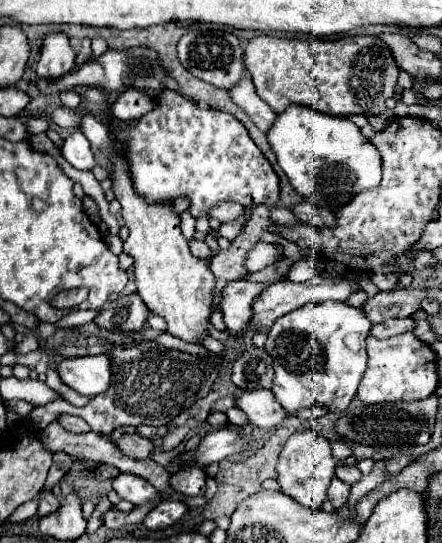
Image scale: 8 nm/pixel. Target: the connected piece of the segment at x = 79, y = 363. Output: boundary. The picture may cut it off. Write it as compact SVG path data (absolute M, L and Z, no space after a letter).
M82 356L64 358L58 364L60 380L78 394L98 396L110 386L110 356Z

